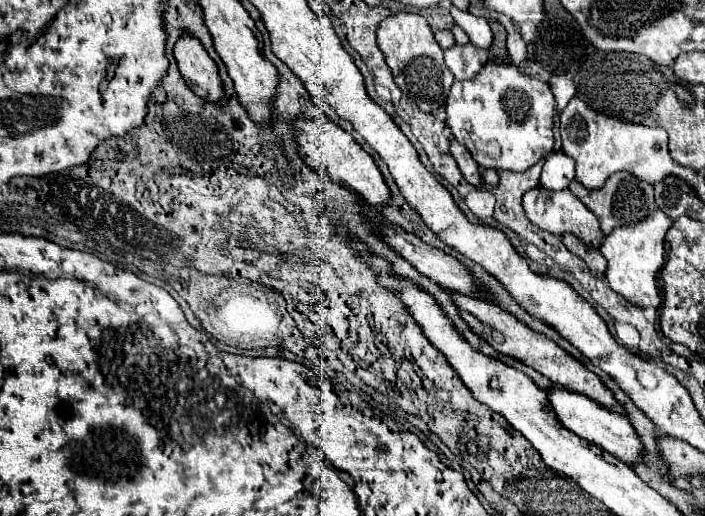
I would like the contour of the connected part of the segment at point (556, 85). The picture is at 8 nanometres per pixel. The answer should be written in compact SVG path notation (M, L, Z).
M551 78L549 86L551 86L551 92L555 94L557 110L563 110L567 102L575 96L575 84L571 78Z

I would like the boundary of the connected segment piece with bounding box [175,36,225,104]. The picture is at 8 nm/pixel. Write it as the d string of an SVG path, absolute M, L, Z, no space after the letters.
M191 36L181 38L175 46L175 58L179 62L179 70L187 86L195 94L199 94L199 98L211 104L219 104L223 100L225 92L223 92L217 64L203 50L197 38L191 38Z

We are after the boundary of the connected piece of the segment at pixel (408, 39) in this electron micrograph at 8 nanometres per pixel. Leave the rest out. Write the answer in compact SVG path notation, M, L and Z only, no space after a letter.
M397 12L387 16L377 28L377 42L395 76L397 86L415 100L423 112L433 112L443 106L453 84L453 74L443 62L443 50L433 38L425 18L417 12Z

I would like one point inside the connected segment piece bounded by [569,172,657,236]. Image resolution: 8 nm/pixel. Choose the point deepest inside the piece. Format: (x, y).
(624, 199)

